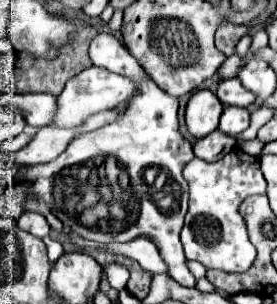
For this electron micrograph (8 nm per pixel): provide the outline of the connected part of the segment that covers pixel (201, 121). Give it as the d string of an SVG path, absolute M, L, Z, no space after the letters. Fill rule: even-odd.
M197 90L189 98L187 110L185 110L187 130L195 138L203 138L211 134L213 130L217 130L221 112L223 112L223 104L219 102L213 90Z

